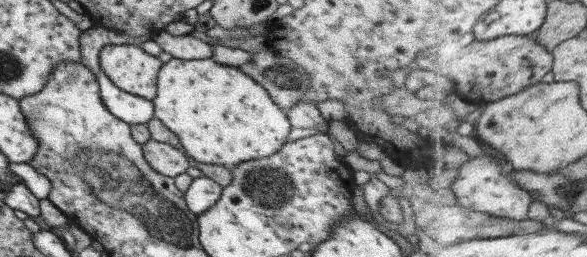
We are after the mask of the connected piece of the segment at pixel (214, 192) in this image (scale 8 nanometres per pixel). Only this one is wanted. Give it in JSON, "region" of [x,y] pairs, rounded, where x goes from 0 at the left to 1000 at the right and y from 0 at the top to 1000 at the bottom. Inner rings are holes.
{"region":[[[349,685],[327,696],[319,739],[312,751],[319,809],[330,833],[342,833],[361,805],[376,755],[376,720]]]}

